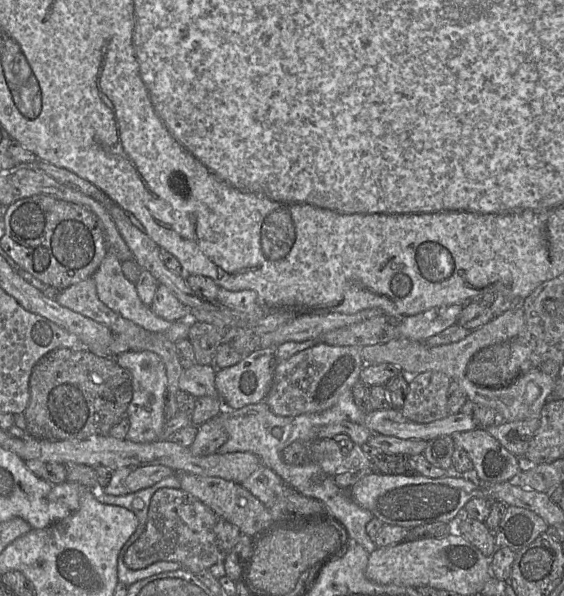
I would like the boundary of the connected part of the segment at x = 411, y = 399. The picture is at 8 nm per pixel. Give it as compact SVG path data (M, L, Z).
M426 371L408 378L409 391L400 409L415 423L430 423L449 415L447 392L451 378L439 371Z

